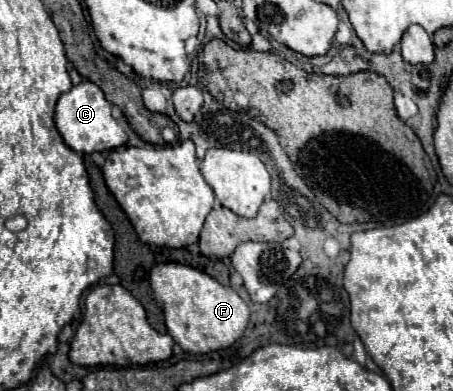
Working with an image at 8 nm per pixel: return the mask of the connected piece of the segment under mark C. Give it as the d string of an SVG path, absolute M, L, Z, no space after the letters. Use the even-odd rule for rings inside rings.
M81 81L79 85L71 87L71 91L59 97L55 109L55 125L63 141L77 153L111 151L127 143L127 133L111 115L111 103L105 99L103 91L91 81Z

